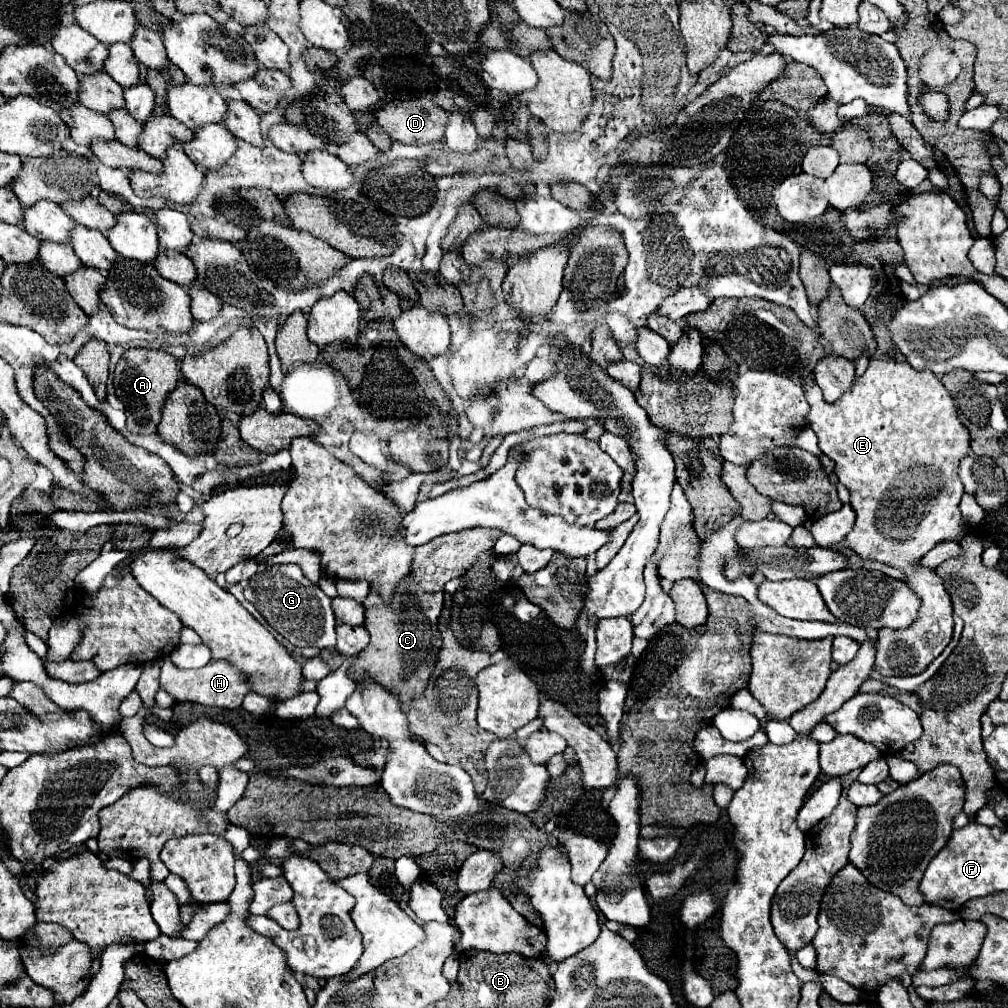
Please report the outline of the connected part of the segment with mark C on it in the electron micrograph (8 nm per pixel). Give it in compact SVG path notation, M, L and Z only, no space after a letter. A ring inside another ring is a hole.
M473 528L457 534L445 534L429 544L417 546L415 560L413 560L413 576L405 580L391 604L385 604L377 592L369 592L365 598L365 630L371 636L367 648L359 652L359 658L349 668L351 678L359 678L361 674L369 674L385 688L393 690L401 696L401 702L407 704L409 700L417 698L427 684L427 678L433 672L437 652L441 648L441 634L437 630L437 618L443 610L443 586L451 578L459 578L477 558L477 554L491 550L495 538L503 532L487 530L487 528Z

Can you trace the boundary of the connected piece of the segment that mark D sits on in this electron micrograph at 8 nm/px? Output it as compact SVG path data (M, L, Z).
M419 98L413 102L401 102L397 106L381 106L375 112L377 122L381 128L397 142L403 144L431 144L445 140L445 126L447 126L447 112L433 104L427 98Z

